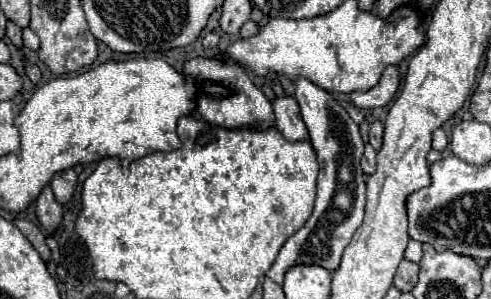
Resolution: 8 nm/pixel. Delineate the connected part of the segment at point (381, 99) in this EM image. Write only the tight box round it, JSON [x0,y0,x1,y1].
[351,66,399,108]

